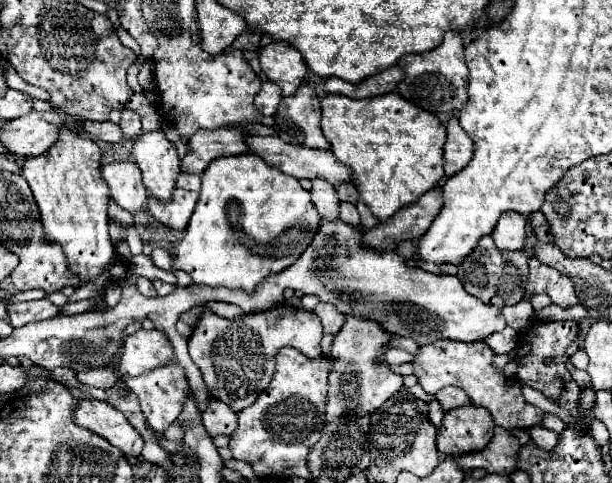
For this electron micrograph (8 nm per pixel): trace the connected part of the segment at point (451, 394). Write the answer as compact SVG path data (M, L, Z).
M455 385L437 391L435 397L439 399L443 411L449 411L449 409L455 409L455 407L463 407L463 405L471 403L471 399L467 397L467 393L461 387L455 387Z

